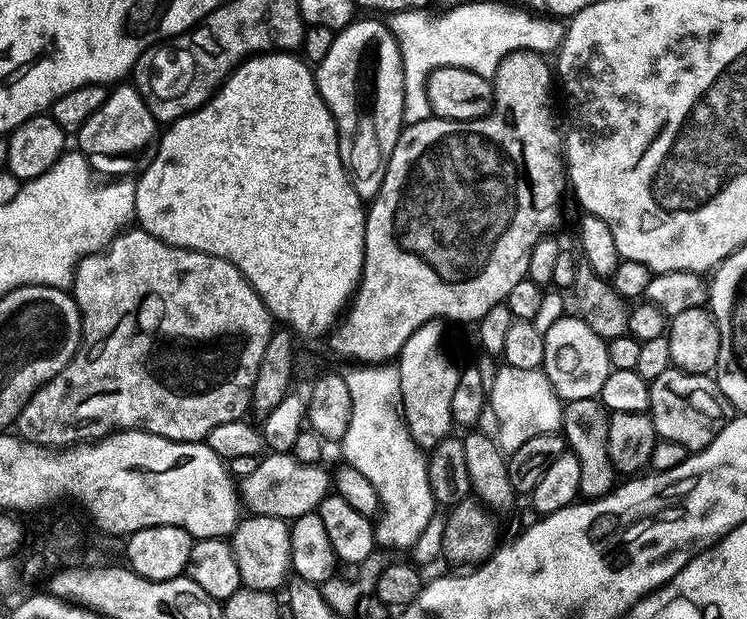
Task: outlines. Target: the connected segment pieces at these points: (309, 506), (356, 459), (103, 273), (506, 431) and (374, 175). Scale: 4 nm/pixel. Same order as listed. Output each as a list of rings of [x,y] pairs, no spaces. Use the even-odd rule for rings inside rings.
[[[287,451],[270,452],[257,459],[254,474],[239,481],[238,488],[247,509],[249,506],[248,510],[255,515],[273,516],[289,522],[307,512],[317,511],[320,503],[333,491],[333,477],[328,477],[327,470],[320,464],[304,464]]]
[[[356,366],[353,372],[343,373],[346,386],[350,386],[350,426],[346,430],[342,447],[347,467],[358,470],[378,490],[378,496],[382,503],[383,520],[377,519],[376,543],[383,548],[405,548],[411,550],[418,542],[422,530],[430,522],[432,516],[437,515],[438,505],[434,494],[430,490],[430,478],[428,477],[428,461],[425,453],[412,441],[408,427],[404,425],[402,411],[402,382],[400,370],[396,366]]]
[[[132,226],[113,236],[99,252],[92,252],[76,263],[70,295],[80,311],[80,345],[66,367],[53,380],[48,380],[40,387],[20,411],[14,425],[20,439],[27,440],[29,444],[42,444],[46,448],[60,450],[65,446],[97,442],[121,430],[139,430],[171,440],[200,442],[207,438],[214,426],[222,426],[222,422],[243,420],[249,415],[247,412],[252,408],[254,378],[258,378],[262,354],[266,354],[266,346],[274,331],[274,317],[260,295],[252,289],[248,279],[229,260],[189,248],[175,248],[154,238],[143,228]]]
[[[504,364],[490,380],[490,416],[496,419],[495,439],[500,451],[510,454],[518,446],[526,446],[530,438],[555,433],[561,427],[564,410],[559,394],[550,378],[541,369],[521,370],[519,366]]]
[[[360,18],[353,19],[351,24],[346,25],[341,32],[336,33],[334,46],[330,46],[326,58],[322,58],[322,62],[315,65],[314,68],[318,90],[322,94],[326,106],[330,110],[330,114],[336,120],[336,129],[338,130],[338,150],[340,151],[340,157],[344,163],[344,169],[348,171],[348,177],[354,186],[354,190],[360,195],[361,200],[365,202],[371,201],[380,193],[382,178],[386,178],[386,166],[390,166],[390,154],[394,154],[394,146],[398,142],[401,132],[403,132],[406,127],[404,122],[404,63],[402,62],[402,54],[400,53],[400,43],[396,41],[396,36],[392,33],[391,27],[389,27],[385,21],[384,24],[380,21],[383,19],[368,19],[372,20],[360,20]]]

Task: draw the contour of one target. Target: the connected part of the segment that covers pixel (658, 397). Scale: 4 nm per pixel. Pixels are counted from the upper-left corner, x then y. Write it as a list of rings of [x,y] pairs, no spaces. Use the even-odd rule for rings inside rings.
[[[678,367],[667,368],[658,374],[658,378],[650,381],[651,415],[656,435],[659,439],[678,442],[678,446],[686,446],[689,453],[700,452],[728,425],[730,405],[715,379],[708,374],[690,374]]]

